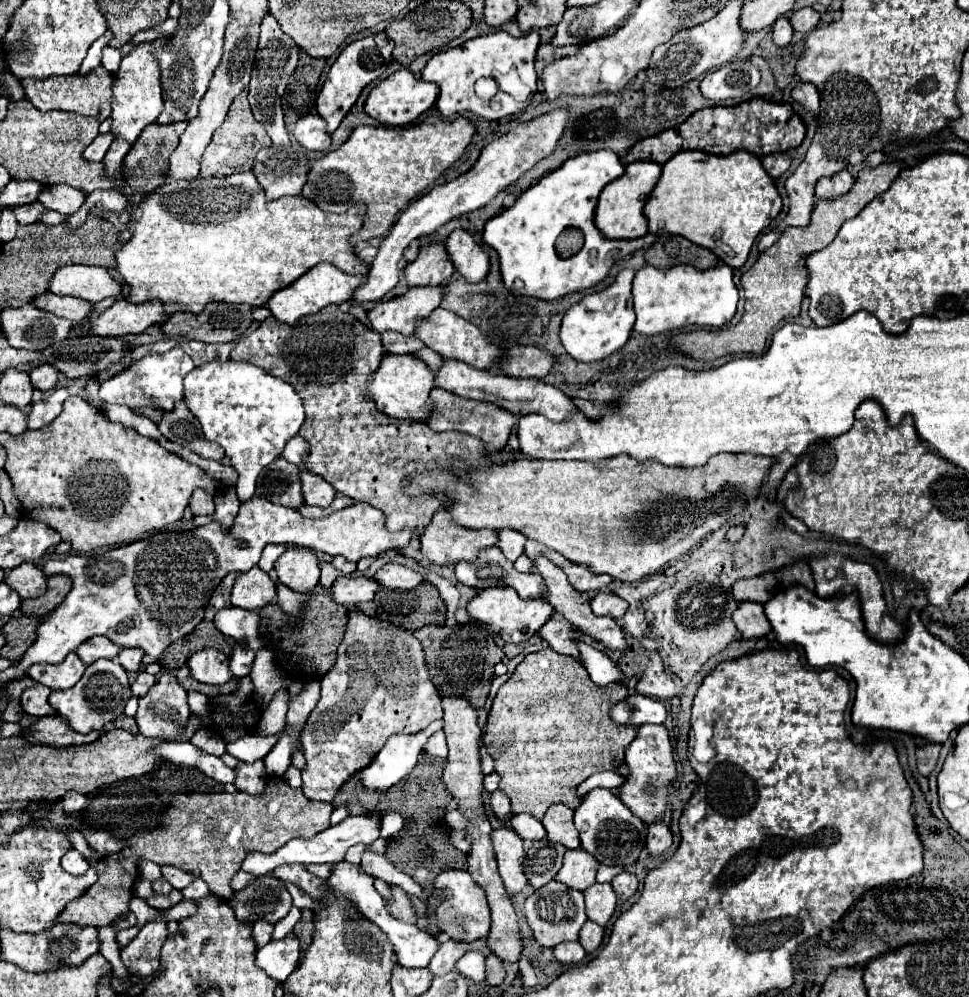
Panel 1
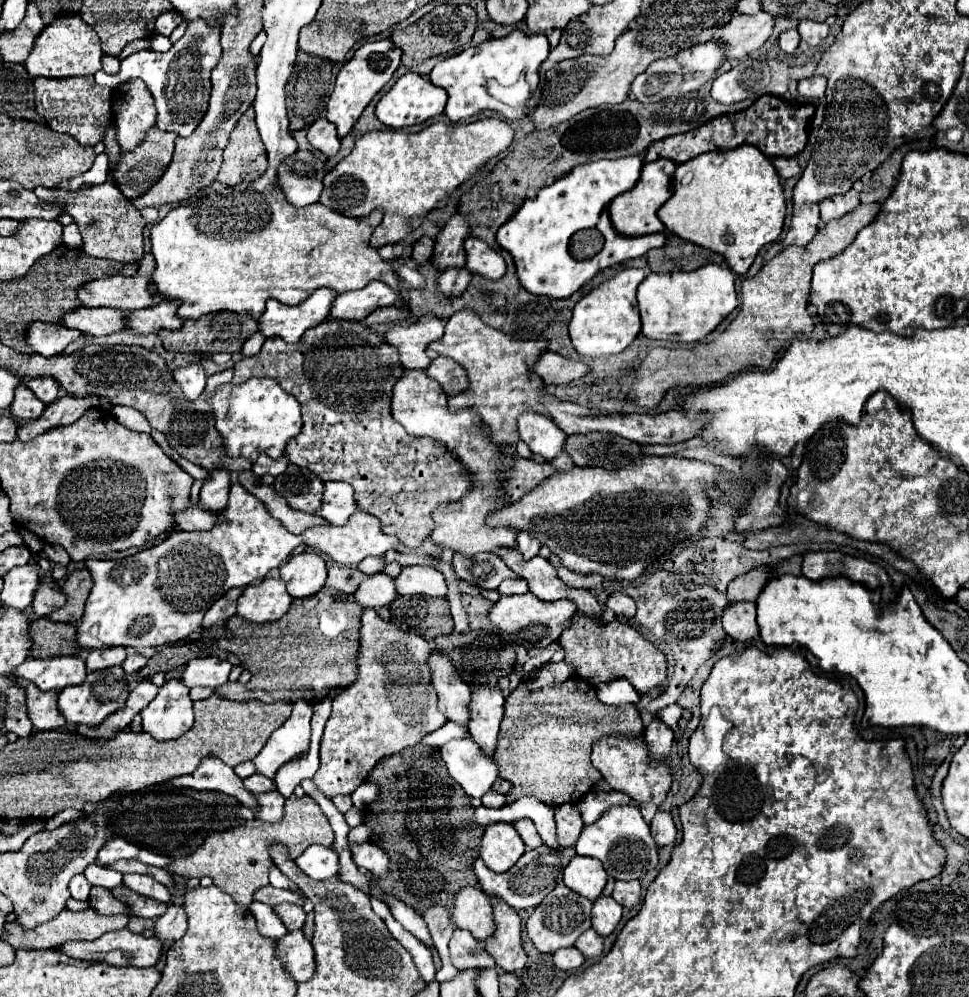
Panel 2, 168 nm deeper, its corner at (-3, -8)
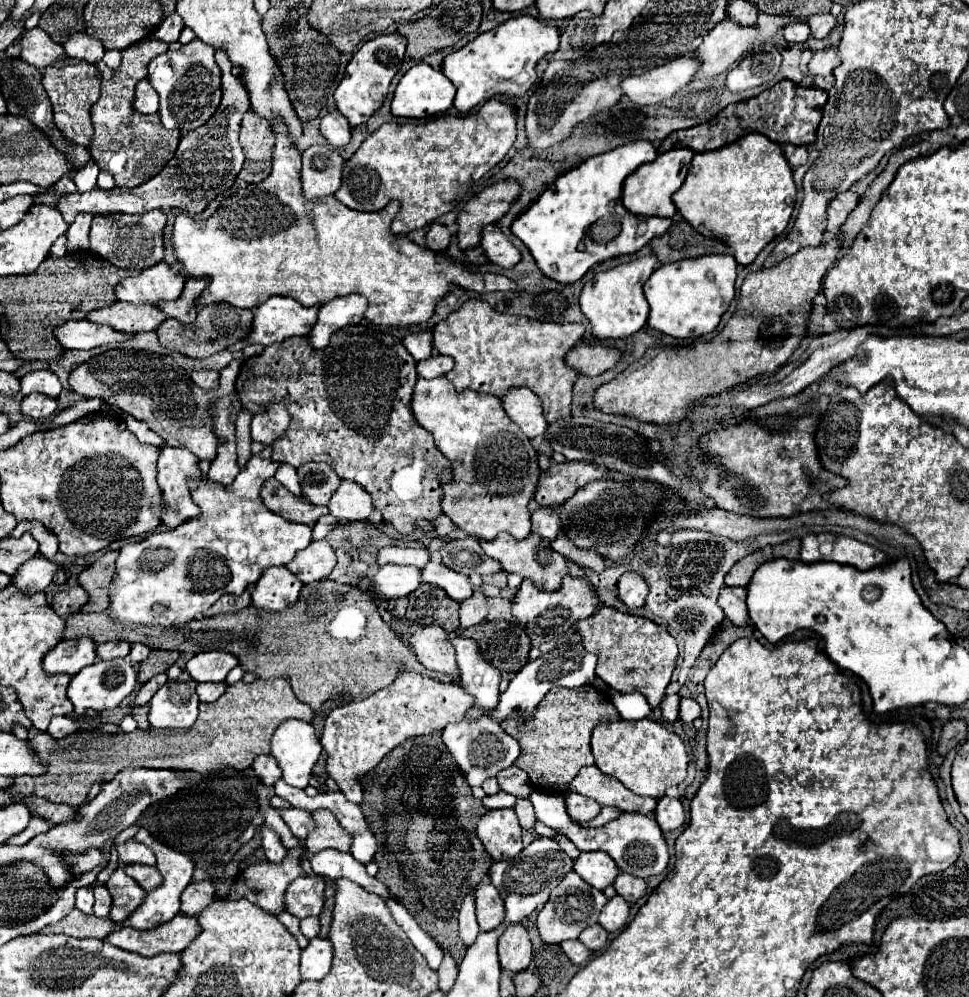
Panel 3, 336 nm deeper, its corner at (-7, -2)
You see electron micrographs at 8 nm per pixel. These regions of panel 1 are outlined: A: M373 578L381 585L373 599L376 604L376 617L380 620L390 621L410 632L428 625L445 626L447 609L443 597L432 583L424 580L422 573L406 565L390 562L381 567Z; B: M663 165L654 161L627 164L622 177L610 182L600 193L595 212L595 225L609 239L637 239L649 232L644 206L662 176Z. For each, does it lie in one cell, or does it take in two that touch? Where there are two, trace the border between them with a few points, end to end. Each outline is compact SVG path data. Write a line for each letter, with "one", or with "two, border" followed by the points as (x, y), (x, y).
A: two, border (425, 580), (409, 590), (390, 589), (386, 586), (381, 587)
B: one

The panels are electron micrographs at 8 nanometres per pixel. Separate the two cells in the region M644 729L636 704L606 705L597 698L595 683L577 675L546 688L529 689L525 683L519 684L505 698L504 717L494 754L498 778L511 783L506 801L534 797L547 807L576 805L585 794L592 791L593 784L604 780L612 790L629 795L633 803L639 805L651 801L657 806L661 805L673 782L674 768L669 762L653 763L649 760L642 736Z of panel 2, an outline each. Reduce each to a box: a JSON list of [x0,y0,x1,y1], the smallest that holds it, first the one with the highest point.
[[494,675,644,807],[591,735,674,806]]

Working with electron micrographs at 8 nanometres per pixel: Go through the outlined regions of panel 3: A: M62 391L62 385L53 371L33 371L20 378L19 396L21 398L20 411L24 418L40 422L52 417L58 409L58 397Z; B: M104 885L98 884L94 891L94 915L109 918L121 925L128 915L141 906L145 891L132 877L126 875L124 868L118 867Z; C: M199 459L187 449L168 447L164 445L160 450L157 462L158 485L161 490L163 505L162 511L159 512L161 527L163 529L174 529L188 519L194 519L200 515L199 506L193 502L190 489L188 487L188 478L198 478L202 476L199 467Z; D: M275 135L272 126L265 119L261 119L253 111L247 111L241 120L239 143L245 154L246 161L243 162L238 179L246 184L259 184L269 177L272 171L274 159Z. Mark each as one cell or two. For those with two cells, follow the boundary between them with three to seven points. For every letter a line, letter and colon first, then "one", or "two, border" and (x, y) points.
A: two, border (21, 398), (37, 391), (56, 399)
B: two, border (105, 884), (104, 886), (108, 890), (111, 899), (108, 917)
C: one
D: one

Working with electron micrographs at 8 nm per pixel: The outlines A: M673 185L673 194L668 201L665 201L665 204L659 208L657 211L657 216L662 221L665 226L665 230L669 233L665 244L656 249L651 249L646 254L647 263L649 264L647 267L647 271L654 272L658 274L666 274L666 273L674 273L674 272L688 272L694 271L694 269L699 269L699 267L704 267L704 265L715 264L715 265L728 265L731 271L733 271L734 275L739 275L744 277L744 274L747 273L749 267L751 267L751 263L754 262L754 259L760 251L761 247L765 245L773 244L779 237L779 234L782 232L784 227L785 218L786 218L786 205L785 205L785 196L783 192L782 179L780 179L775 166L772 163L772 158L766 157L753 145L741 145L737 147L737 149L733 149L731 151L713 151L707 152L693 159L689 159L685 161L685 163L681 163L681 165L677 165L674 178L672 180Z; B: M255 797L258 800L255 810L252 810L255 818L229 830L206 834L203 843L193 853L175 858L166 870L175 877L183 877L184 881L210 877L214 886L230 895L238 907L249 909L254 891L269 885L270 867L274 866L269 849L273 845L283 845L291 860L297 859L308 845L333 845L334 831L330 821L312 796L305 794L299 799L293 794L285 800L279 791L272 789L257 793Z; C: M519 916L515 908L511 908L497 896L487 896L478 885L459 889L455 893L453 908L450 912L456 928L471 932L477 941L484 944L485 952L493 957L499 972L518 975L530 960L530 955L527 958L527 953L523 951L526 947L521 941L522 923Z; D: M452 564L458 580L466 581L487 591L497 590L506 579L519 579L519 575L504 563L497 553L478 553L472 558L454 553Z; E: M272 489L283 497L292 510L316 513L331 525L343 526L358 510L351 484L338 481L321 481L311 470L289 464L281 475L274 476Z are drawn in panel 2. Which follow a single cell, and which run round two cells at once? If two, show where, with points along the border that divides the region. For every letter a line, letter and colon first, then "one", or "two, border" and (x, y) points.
A: two, border (669, 234), (674, 233), (684, 240), (718, 252), (725, 259), (725, 263)
B: two, border (285, 800), (282, 817), (279, 820), (269, 822), (257, 816), (255, 817)
C: two, border (489, 896), (494, 929), (483, 943)
D: one
E: two, border (324, 482), (321, 503), (316, 512)

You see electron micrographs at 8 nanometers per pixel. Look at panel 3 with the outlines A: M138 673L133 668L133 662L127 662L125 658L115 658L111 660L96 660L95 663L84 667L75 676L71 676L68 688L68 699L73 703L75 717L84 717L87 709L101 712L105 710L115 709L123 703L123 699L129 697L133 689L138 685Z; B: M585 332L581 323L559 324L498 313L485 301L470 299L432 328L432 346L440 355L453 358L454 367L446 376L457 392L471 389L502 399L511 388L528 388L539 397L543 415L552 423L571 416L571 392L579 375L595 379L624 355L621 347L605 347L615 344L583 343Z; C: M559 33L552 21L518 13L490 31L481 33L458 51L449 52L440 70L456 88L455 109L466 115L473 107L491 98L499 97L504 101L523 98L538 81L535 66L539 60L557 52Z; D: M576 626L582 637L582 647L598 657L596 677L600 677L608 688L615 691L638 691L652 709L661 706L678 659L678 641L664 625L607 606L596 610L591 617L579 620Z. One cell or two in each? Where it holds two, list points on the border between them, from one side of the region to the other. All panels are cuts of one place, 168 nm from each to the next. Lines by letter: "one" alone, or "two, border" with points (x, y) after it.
A: one
B: two, border (582, 342), (580, 341), (565, 357), (565, 360), (580, 374)
C: one
D: one

